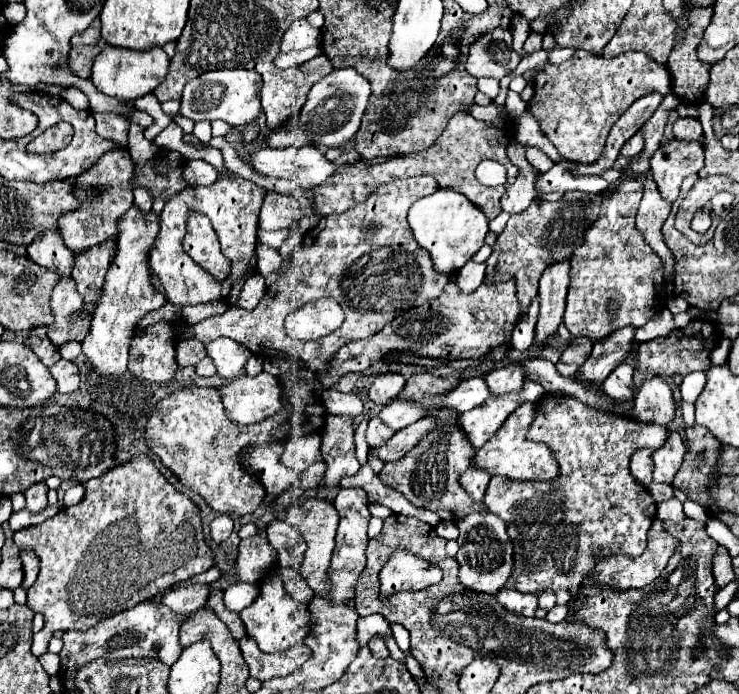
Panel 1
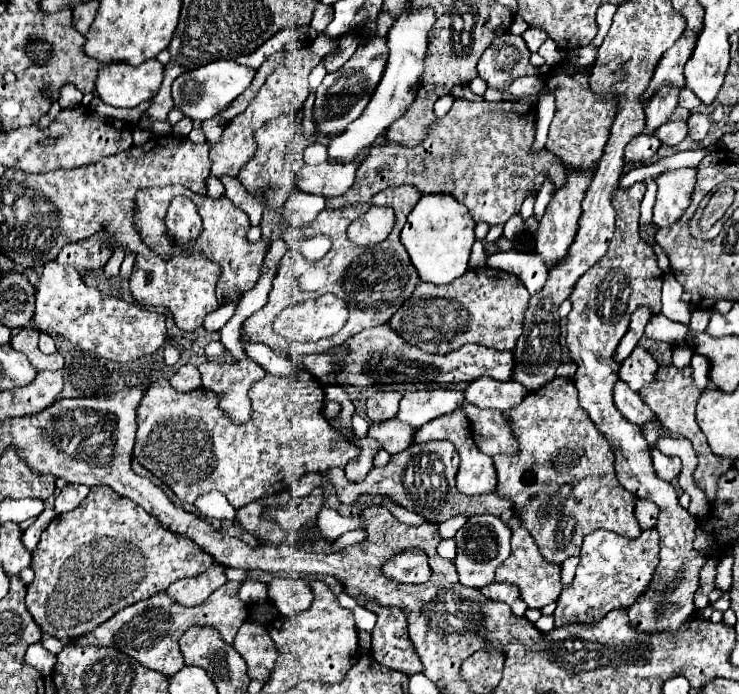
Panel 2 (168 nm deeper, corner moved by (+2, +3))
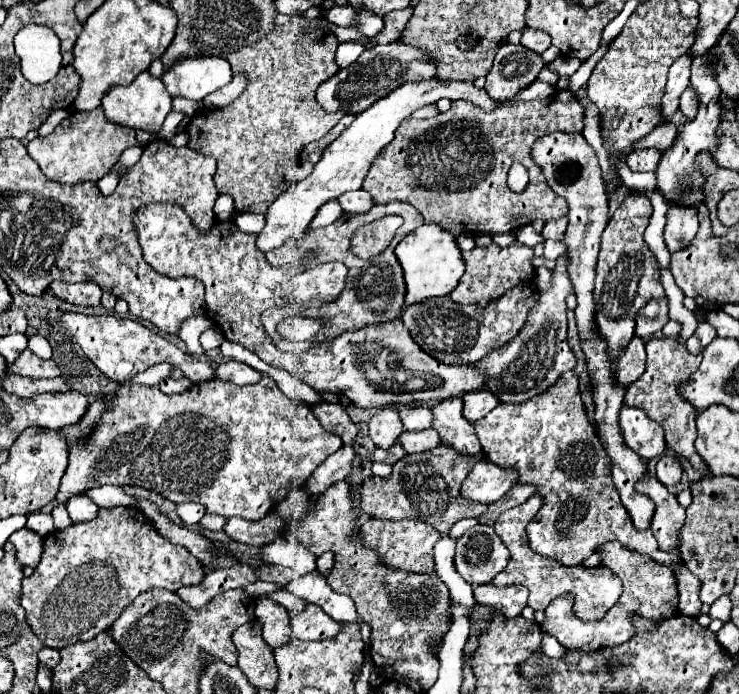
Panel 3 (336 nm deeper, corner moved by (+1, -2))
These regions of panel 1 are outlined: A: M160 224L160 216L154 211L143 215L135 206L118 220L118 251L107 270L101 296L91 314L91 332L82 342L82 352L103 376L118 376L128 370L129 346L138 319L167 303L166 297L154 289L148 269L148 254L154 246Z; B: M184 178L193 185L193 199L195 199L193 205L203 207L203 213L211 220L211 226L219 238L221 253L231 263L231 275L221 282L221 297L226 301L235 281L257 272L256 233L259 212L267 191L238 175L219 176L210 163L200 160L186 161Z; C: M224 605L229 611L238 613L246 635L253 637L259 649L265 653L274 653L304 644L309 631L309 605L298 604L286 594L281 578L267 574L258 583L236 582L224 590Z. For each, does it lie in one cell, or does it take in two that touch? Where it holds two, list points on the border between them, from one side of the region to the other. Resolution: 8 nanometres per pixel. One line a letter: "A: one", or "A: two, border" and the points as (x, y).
A: one
B: two, border (219, 176), (212, 184), (193, 185)
C: two, border (260, 582), (257, 596), (238, 613)

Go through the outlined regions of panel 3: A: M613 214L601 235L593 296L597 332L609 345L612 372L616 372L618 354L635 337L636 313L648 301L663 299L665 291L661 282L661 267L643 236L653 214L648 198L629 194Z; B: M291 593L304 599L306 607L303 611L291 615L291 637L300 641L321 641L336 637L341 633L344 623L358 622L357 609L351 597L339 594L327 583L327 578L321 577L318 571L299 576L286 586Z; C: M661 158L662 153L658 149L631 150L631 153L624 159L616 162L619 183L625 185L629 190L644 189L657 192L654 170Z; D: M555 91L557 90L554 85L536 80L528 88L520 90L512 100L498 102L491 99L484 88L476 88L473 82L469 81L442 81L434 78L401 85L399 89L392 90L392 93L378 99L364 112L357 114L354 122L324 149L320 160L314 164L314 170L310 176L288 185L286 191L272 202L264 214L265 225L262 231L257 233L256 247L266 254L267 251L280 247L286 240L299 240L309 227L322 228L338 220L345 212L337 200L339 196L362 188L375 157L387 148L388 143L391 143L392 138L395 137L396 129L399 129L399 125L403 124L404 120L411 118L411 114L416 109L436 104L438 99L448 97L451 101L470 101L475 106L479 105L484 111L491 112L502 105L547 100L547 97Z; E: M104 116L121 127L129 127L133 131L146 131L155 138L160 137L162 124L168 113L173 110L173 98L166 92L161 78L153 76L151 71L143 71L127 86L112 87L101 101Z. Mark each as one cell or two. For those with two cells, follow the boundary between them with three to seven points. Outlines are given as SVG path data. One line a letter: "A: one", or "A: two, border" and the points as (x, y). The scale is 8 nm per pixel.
A: one
B: two, border (307, 604), (309, 602), (317, 604), (342, 624)
C: two, border (624, 159), (624, 162), (633, 171), (647, 170), (653, 172)
D: two, border (336, 199), (328, 200), (316, 212), (311, 222), (312, 226)
E: one

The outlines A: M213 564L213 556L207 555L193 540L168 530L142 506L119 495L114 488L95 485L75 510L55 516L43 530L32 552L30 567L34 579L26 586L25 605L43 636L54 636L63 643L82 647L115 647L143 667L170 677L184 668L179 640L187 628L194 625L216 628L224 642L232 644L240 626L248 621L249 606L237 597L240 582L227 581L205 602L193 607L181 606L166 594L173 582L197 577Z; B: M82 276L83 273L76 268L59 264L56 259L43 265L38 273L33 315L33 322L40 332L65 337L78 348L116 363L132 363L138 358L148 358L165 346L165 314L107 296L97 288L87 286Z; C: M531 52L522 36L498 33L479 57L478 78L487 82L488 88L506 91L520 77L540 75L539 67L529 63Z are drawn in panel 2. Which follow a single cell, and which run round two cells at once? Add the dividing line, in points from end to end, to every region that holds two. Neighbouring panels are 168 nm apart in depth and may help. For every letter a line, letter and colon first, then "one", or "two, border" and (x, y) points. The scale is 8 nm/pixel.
A: two, border (165, 592), (158, 591), (149, 597), (123, 607), (87, 633), (68, 641)
B: one
C: one

